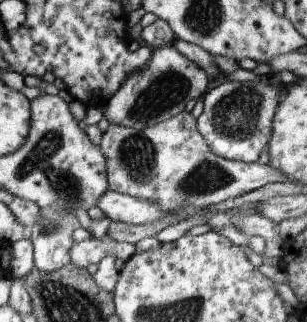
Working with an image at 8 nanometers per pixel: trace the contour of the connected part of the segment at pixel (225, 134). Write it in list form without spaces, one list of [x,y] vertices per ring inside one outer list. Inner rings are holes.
[[[264,78],[248,82],[225,81],[205,93],[203,113],[196,119],[196,126],[212,153],[228,160],[257,162],[261,151],[268,146],[283,91],[278,80]]]

